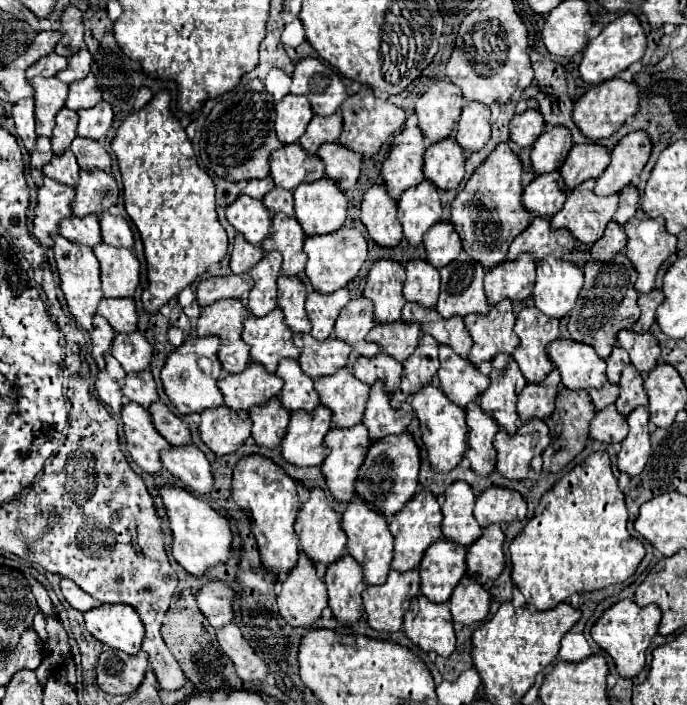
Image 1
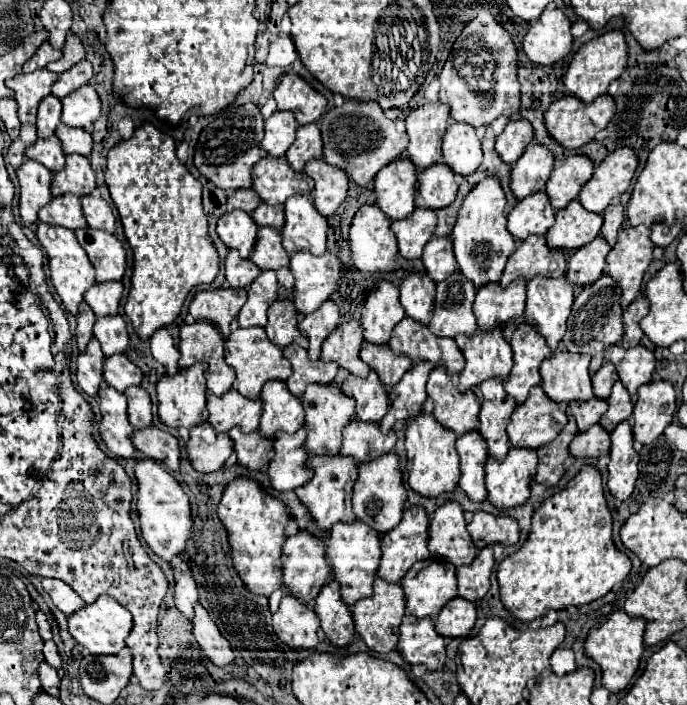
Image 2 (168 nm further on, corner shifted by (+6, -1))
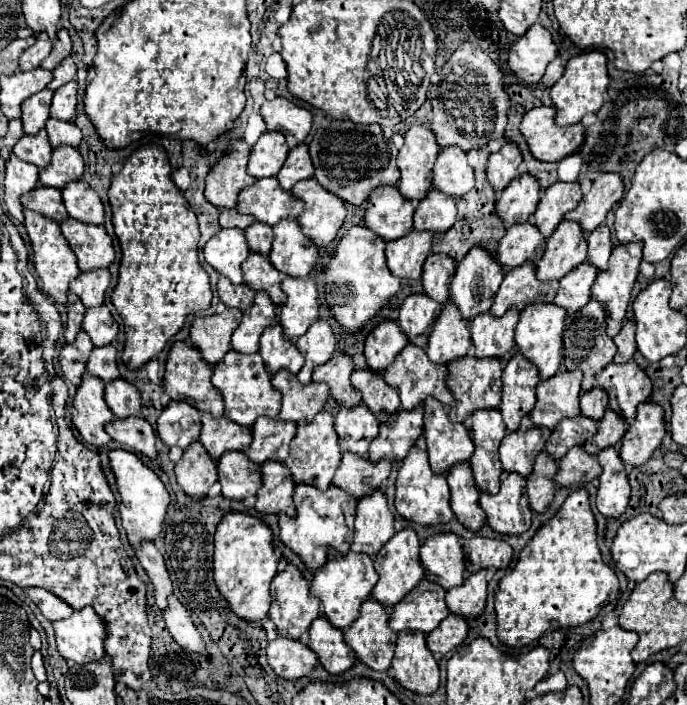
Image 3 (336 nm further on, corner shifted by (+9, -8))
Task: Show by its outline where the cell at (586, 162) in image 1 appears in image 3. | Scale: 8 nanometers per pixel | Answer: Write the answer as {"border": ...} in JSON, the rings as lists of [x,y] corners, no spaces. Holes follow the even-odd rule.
{"border":[[[557,182],[551,188],[545,190],[537,212],[533,214],[533,224],[539,228],[539,232],[549,238],[555,228],[559,226],[559,222],[563,220],[563,216],[573,210],[579,202],[581,202],[583,194],[577,182]]]}

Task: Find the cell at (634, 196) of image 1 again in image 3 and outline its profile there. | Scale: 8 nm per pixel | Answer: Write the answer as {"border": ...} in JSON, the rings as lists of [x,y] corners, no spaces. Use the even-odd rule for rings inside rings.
{"border":[[[605,224],[599,226],[595,232],[591,232],[591,234],[587,236],[587,244],[589,244],[587,262],[589,262],[591,266],[595,266],[599,272],[607,270],[607,260],[609,260],[609,254],[611,254],[611,250],[613,250],[609,228],[607,228]]]}

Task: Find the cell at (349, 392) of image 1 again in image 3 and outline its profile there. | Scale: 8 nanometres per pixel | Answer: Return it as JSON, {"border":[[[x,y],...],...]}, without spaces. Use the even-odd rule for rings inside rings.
{"border":[[[321,410],[311,424],[299,422],[297,434],[291,440],[289,448],[289,458],[285,460],[285,466],[291,470],[291,478],[295,484],[311,484],[317,486],[319,490],[327,490],[331,486],[333,474],[341,462],[341,448],[339,448],[339,438],[333,430],[333,414]]]}

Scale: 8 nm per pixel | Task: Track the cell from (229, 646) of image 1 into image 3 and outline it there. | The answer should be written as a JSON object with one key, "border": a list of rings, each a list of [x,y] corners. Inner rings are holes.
{"border":[[[175,596],[167,598],[167,610],[163,610],[163,620],[167,624],[169,634],[183,650],[189,652],[203,650],[203,640],[199,636],[197,626],[191,620],[189,610],[185,610]]]}

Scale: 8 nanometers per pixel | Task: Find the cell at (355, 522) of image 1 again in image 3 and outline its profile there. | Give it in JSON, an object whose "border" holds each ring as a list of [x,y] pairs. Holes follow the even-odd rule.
{"border":[[[349,552],[347,556],[331,556],[331,560],[315,574],[311,582],[311,596],[317,596],[321,602],[321,614],[339,630],[349,628],[359,616],[361,604],[369,598],[373,586],[377,582],[377,572],[373,568],[373,560],[367,554]]]}

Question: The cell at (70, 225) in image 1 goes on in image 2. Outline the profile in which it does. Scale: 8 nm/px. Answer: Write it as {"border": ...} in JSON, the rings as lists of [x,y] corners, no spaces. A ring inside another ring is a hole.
{"border":[[[62,195],[52,199],[46,207],[40,209],[38,213],[42,223],[48,225],[60,225],[60,227],[68,227],[72,231],[78,231],[82,227],[88,227],[84,215],[82,215],[82,205],[80,199],[76,195]]]}

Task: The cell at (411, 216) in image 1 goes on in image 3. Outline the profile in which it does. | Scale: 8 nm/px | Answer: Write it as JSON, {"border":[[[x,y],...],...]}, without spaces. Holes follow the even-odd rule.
{"border":[[[411,230],[407,236],[387,242],[387,268],[397,278],[411,278],[417,280],[421,276],[423,262],[431,254],[433,236],[427,232]]]}

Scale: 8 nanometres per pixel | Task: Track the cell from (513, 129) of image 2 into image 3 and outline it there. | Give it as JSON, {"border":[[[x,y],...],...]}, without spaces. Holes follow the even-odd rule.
{"border":[[[507,142],[499,152],[489,156],[489,164],[487,164],[487,180],[491,182],[491,186],[501,192],[505,190],[515,178],[521,176],[519,172],[519,164],[521,164],[521,152],[513,142]]]}

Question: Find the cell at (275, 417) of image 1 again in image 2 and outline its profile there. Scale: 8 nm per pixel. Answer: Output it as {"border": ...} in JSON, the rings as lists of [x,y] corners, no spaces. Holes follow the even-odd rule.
{"border":[[[234,427],[234,431],[230,431],[228,435],[234,441],[240,465],[246,465],[250,469],[262,469],[274,457],[274,439],[266,439],[264,435],[260,435],[258,429],[246,435],[238,431],[238,427]]]}

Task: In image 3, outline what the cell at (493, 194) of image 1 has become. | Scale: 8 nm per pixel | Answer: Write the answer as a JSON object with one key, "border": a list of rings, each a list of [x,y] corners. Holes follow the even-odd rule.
{"border":[[[475,246],[457,264],[457,272],[455,272],[453,280],[451,280],[451,296],[449,296],[449,300],[451,300],[453,306],[459,308],[461,316],[465,320],[471,320],[471,318],[475,318],[479,314],[489,312],[491,302],[493,302],[493,298],[495,298],[495,294],[499,290],[501,280],[503,280],[503,268],[495,262],[495,258],[489,252],[485,252],[481,246]]]}

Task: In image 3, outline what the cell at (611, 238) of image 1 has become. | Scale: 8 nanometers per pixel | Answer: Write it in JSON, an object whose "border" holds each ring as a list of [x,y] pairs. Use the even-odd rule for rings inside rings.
{"border":[[[583,262],[571,274],[563,276],[559,282],[559,292],[553,300],[559,308],[565,308],[567,314],[571,316],[573,312],[579,312],[587,302],[589,302],[589,292],[595,282],[595,266]]]}

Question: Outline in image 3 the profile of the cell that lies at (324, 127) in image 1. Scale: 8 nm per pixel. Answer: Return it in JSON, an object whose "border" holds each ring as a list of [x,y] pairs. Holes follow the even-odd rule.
{"border":[[[299,144],[289,152],[281,172],[277,174],[277,180],[283,190],[291,190],[295,182],[307,180],[307,178],[313,178],[313,164],[311,164],[307,146]]]}

